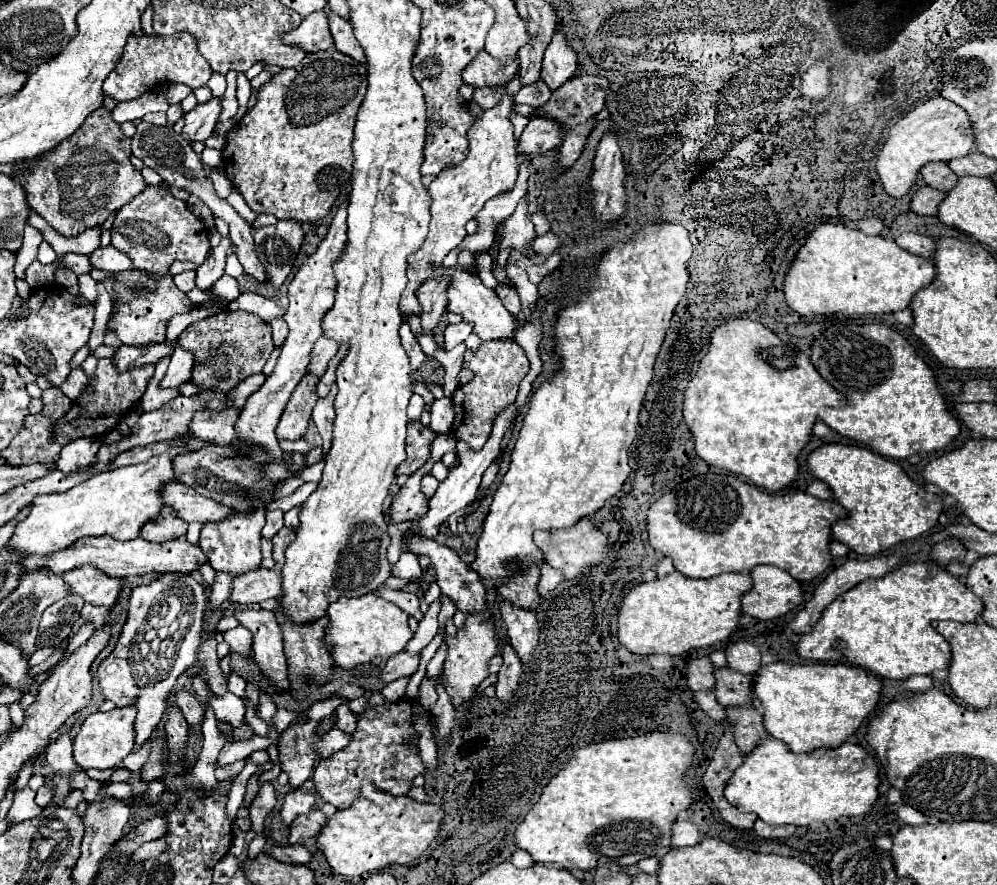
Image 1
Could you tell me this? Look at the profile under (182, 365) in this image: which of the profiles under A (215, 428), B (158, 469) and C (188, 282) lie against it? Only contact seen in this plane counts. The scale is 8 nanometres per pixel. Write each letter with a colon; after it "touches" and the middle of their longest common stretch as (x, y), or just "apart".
A: apart
B: apart
C: apart

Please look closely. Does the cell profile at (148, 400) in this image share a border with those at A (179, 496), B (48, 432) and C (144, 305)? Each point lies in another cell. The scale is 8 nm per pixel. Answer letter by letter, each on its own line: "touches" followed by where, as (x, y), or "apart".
A: apart
B: touches (147, 384)
C: apart

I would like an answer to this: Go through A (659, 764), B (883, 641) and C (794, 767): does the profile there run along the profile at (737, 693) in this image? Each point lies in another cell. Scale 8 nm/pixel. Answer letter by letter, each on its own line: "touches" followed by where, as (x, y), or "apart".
A: apart
B: apart
C: apart

